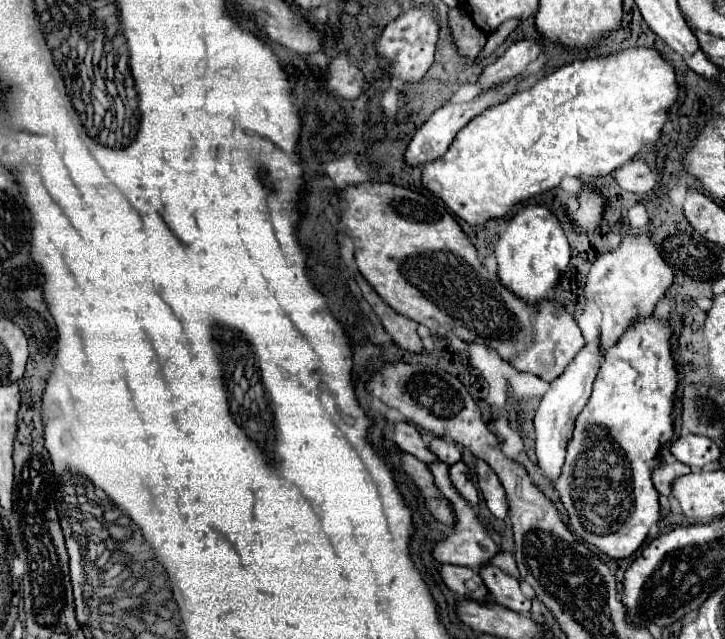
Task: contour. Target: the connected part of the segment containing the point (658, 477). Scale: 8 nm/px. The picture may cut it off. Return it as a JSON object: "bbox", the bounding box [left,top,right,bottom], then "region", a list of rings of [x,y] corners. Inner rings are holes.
{"bbox":[653,461,689,497],"region":[[[675,461],[675,463],[661,463],[661,465],[657,465],[653,469],[653,485],[659,491],[659,495],[669,497],[673,479],[677,479],[679,475],[685,475],[685,473],[689,473],[689,467],[679,463],[679,461]]]}

